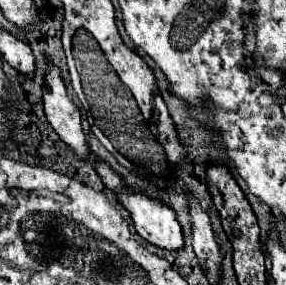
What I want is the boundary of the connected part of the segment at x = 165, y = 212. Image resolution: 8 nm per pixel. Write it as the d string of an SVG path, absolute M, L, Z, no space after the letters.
M97 160L97 162L95 162L95 170L97 170L97 174L101 176L103 184L105 184L109 190L115 190L115 192L117 192L119 202L129 210L129 214L131 214L131 218L133 218L133 222L135 222L135 230L137 230L137 234L139 234L143 240L147 240L149 244L153 244L153 246L157 246L157 248L169 250L169 252L175 252L175 250L181 250L181 248L183 248L183 232L181 232L181 226L179 226L177 218L175 218L175 212L173 212L167 204L163 204L163 202L159 202L159 200L151 200L151 198L147 198L147 196L143 196L143 194L133 194L133 192L129 192L129 190L125 188L123 180L121 180L121 178L111 170L111 166L105 164L105 162L99 162L99 160Z

